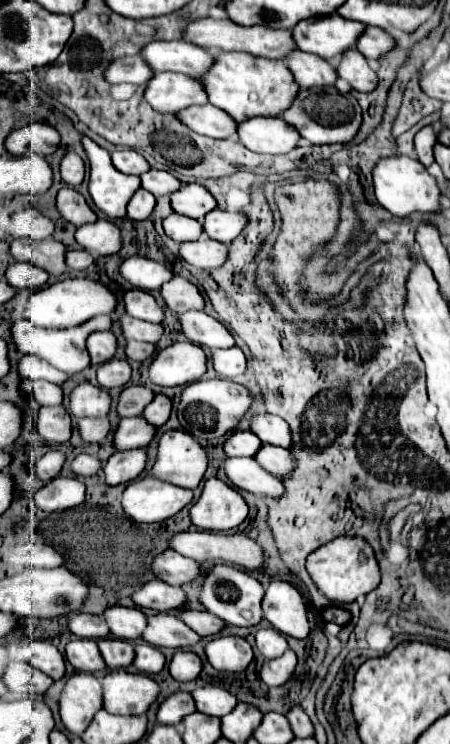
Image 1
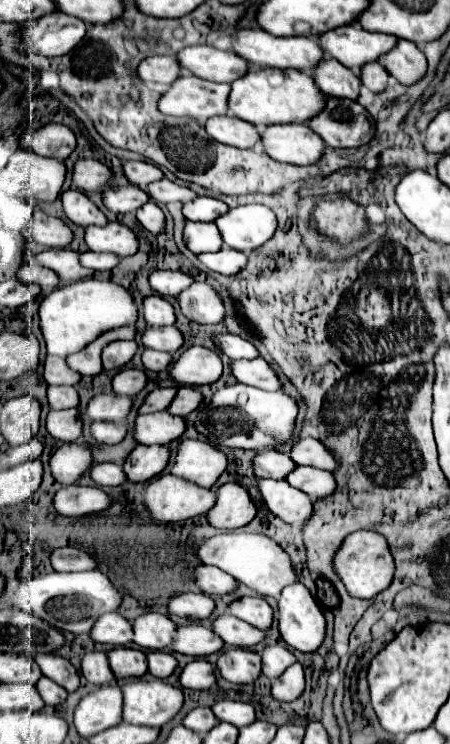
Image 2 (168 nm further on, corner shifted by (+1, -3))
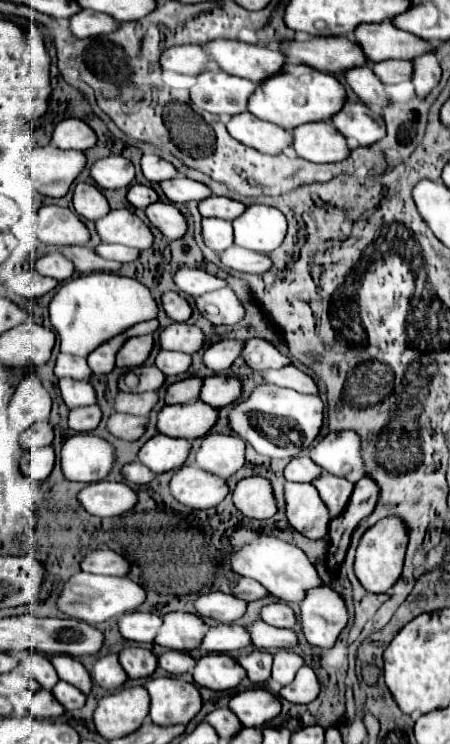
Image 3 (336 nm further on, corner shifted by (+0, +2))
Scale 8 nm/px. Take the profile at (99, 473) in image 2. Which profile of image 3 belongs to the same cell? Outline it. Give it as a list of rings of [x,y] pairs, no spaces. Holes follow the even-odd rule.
[[[132,462],[132,464],[122,466],[120,474],[122,474],[122,478],[124,478],[128,484],[136,484],[136,486],[148,484],[148,482],[154,478],[154,474],[152,474],[146,466],[142,466],[140,462]]]

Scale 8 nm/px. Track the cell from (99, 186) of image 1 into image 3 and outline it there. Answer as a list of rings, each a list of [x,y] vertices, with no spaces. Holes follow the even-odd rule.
[[[134,184],[128,188],[128,202],[134,206],[134,208],[146,208],[148,204],[156,202],[158,200],[158,194],[150,188],[150,186],[142,186],[142,184]]]

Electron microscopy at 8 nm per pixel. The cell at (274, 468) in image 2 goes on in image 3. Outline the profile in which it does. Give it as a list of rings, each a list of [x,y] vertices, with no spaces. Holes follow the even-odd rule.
[[[298,456],[296,460],[290,460],[284,468],[284,478],[292,482],[312,482],[314,478],[320,476],[320,468],[308,458],[308,456]]]

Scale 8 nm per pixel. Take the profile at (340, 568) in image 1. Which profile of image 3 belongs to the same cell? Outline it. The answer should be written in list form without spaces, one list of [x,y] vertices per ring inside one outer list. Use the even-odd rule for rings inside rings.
[[[384,518],[376,526],[368,528],[364,536],[360,538],[360,544],[356,548],[356,560],[354,560],[354,572],[356,578],[368,592],[386,592],[388,588],[394,586],[394,582],[402,574],[402,564],[404,564],[404,552],[408,544],[408,534],[404,524],[398,518]]]

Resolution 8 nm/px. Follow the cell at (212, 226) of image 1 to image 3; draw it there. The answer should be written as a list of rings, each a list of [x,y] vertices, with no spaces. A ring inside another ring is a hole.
[[[252,204],[234,222],[234,242],[254,252],[270,252],[278,248],[286,236],[286,218],[278,208]]]

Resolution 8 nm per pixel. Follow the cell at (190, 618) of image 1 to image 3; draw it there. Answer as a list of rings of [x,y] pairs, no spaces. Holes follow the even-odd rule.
[[[254,620],[244,628],[248,630],[254,648],[294,648],[298,642],[292,630],[268,626],[262,620]]]

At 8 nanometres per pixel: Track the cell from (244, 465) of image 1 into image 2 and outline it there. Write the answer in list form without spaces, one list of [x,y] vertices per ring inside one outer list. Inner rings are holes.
[[[257,479],[263,501],[273,515],[289,525],[303,525],[313,513],[313,501],[307,493],[291,487],[287,481]]]

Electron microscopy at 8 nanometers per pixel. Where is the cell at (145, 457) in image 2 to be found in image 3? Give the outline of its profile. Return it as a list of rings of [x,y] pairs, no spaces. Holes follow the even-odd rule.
[[[164,434],[152,436],[138,452],[138,460],[154,474],[180,468],[190,452],[190,440],[168,438]]]

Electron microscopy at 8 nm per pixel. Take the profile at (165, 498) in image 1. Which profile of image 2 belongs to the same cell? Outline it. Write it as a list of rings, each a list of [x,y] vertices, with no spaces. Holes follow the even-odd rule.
[[[171,473],[155,477],[145,491],[145,505],[157,521],[183,521],[205,515],[217,501],[211,489],[203,489]]]

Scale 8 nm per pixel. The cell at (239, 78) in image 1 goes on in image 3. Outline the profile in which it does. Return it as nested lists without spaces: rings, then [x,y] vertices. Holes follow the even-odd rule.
[[[284,64],[280,72],[266,78],[256,92],[248,96],[248,112],[256,118],[292,130],[306,122],[330,120],[344,106],[344,88],[332,74],[322,74],[310,66]]]

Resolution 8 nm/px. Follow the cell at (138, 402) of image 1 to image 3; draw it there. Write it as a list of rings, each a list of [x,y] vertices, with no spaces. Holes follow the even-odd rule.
[[[184,378],[168,386],[164,402],[166,404],[188,404],[198,400],[198,392],[202,386],[202,378]]]

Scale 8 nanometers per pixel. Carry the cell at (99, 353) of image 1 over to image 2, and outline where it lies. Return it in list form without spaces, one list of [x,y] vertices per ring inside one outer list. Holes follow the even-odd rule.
[[[113,341],[103,351],[103,369],[113,371],[125,367],[137,353],[137,341]]]

